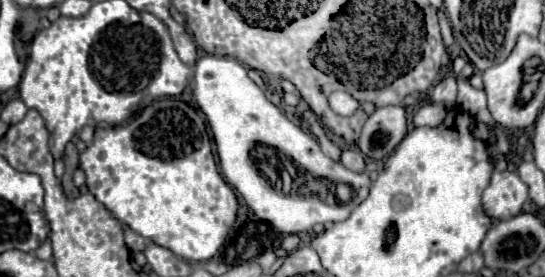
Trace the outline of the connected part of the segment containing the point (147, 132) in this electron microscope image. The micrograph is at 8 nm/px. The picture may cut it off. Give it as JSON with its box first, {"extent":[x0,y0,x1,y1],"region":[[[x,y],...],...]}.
{"extent":[80,97,238,261],"region":[[[164,97],[152,105],[148,105],[136,119],[132,119],[132,123],[128,125],[118,125],[118,127],[108,127],[108,129],[102,129],[98,127],[96,129],[96,137],[94,137],[94,143],[88,145],[88,149],[80,155],[80,167],[86,171],[86,183],[88,183],[88,189],[90,193],[106,205],[106,209],[112,211],[112,215],[126,223],[134,233],[162,245],[162,247],[168,247],[174,255],[178,257],[184,257],[188,261],[208,261],[210,257],[214,257],[218,253],[218,249],[222,247],[222,243],[226,241],[234,221],[236,221],[236,213],[238,213],[238,197],[236,193],[232,191],[230,185],[226,185],[226,181],[222,179],[216,163],[214,163],[214,157],[212,157],[212,149],[210,149],[210,139],[208,139],[208,133],[206,133],[206,123],[204,123],[204,117],[194,109],[190,107],[188,103],[176,99],[176,97]]]}

